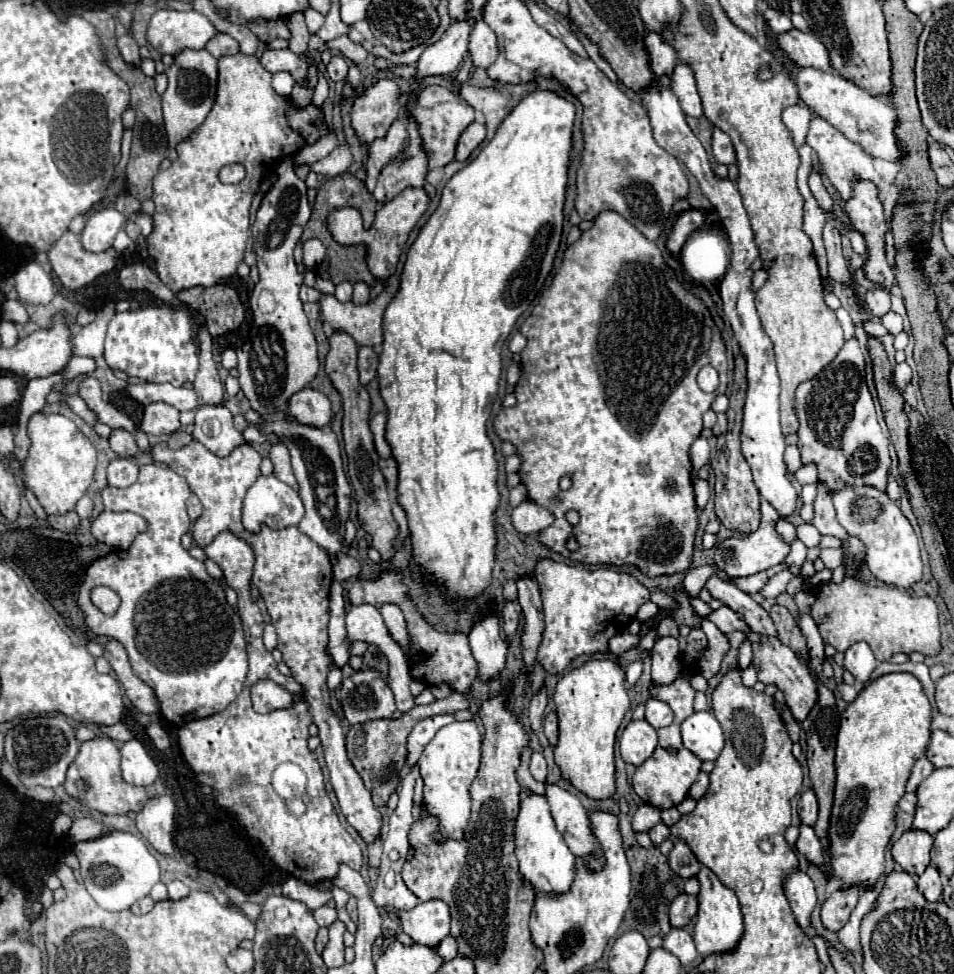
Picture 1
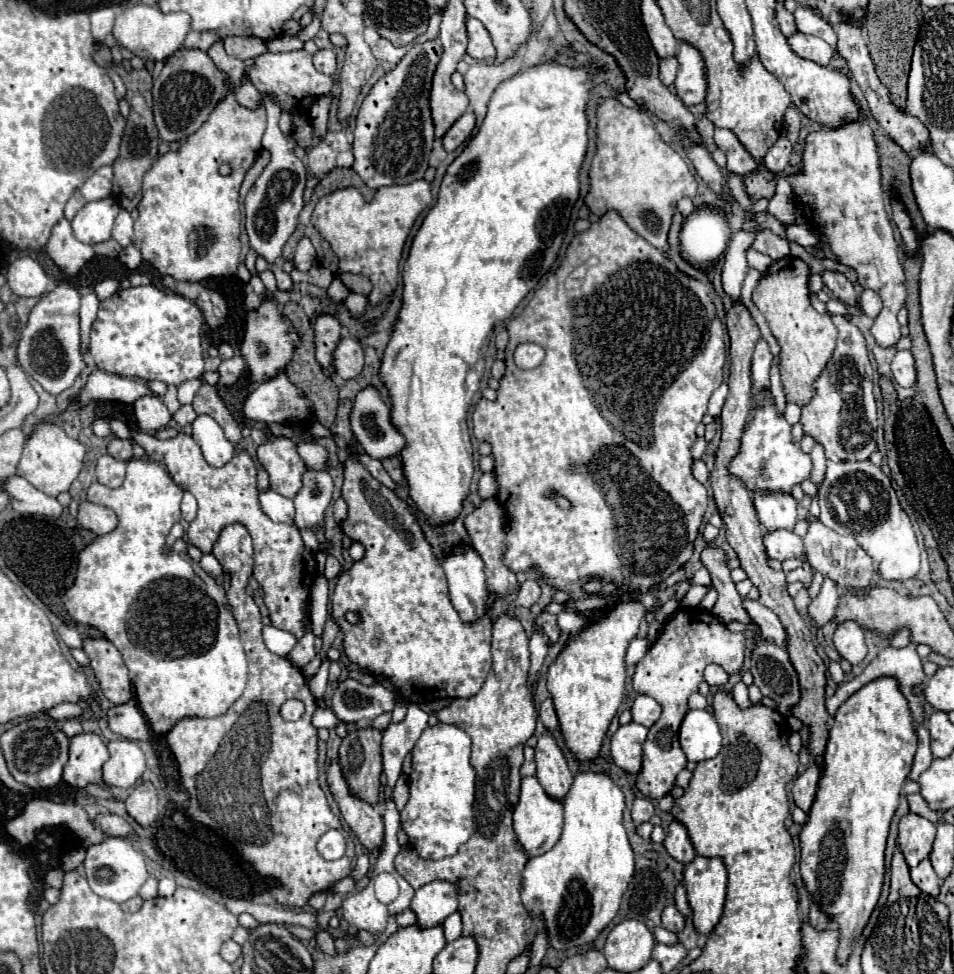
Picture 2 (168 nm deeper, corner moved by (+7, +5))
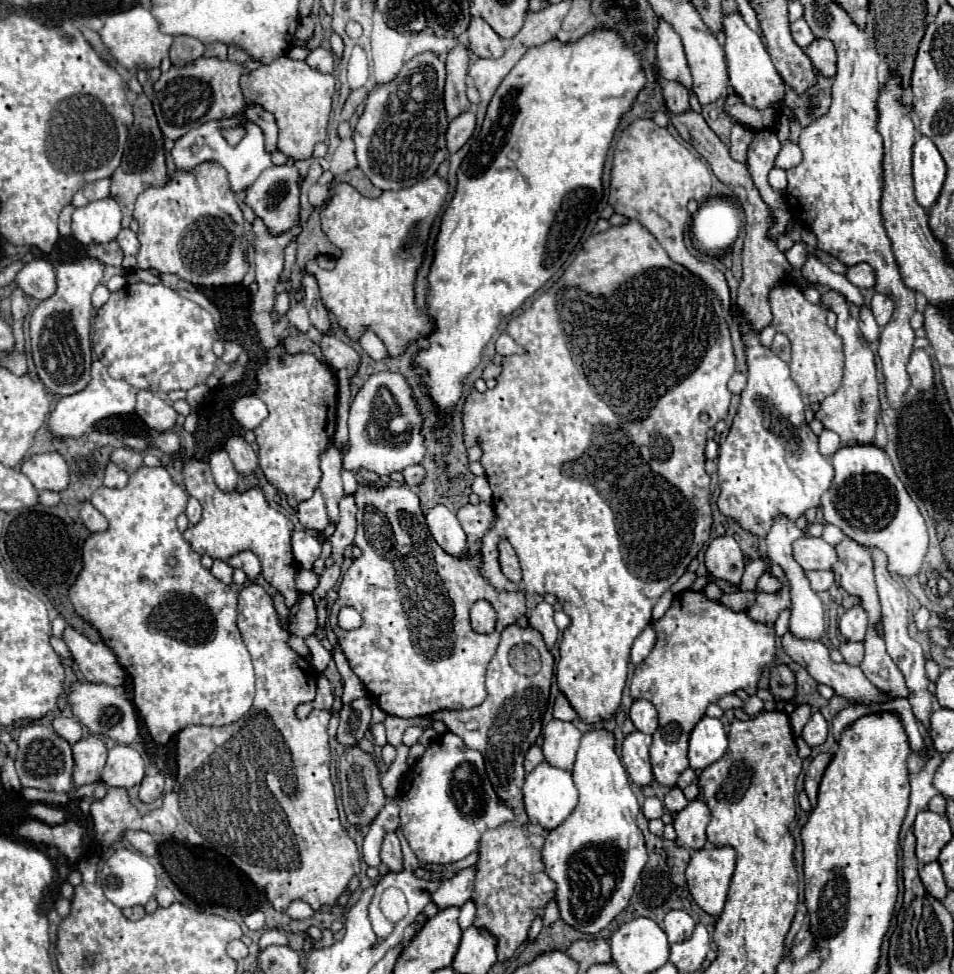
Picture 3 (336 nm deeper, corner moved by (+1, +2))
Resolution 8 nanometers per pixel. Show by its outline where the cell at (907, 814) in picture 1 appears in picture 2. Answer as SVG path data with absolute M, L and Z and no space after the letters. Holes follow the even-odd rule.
M908 794L906 798L908 798L910 812L914 812L918 816L924 816L924 818L928 818L932 822L938 822L938 816L926 806L926 802L924 802L924 798L920 794Z

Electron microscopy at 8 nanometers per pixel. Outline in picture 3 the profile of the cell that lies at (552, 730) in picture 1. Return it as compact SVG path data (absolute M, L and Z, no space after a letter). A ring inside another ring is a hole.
M560 693L556 697L556 703L554 703L554 717L556 719L562 719L562 721L574 721L578 715L574 711L574 707L570 705L570 701L566 699L564 693Z

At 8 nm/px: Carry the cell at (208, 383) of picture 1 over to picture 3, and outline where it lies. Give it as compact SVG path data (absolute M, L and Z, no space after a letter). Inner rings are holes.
M230 437L226 451L240 475L254 475L258 469L258 455L252 451L250 443L242 437Z

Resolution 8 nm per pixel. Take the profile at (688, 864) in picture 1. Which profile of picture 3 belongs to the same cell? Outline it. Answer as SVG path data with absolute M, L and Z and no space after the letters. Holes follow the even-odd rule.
M694 799L680 813L676 813L674 829L676 843L686 849L702 849L706 845L706 825L710 821L710 807L706 801Z

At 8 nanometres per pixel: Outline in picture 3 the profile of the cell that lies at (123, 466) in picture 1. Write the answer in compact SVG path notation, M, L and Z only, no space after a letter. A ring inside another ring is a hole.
M108 463L106 467L106 475L104 475L104 487L112 487L112 489L122 489L128 483L128 475L114 463Z

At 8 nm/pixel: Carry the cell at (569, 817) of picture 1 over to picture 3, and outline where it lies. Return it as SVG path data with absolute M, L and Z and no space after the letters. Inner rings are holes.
M552 719L544 727L544 757L548 763L554 763L556 767L566 767L566 771L572 771L574 755L578 751L582 733L578 727L570 721Z

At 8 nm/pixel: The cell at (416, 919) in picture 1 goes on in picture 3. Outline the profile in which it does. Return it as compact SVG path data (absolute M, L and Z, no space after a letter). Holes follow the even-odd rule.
M476 867L460 869L452 879L446 879L442 883L442 887L438 887L432 901L440 909L446 909L446 907L452 907L452 905L462 907L474 891L474 879L476 879Z

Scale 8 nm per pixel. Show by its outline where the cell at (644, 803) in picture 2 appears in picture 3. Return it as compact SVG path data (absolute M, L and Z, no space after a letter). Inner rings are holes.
M648 797L648 799L644 801L642 811L644 811L644 815L646 815L648 819L658 819L658 817L662 817L664 807L662 807L662 803L660 803L656 797Z

